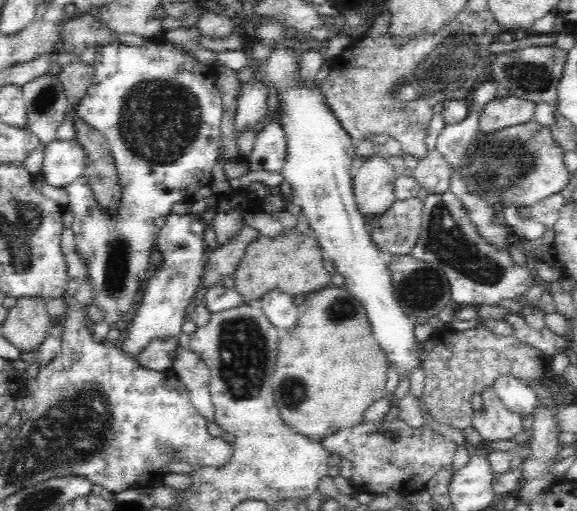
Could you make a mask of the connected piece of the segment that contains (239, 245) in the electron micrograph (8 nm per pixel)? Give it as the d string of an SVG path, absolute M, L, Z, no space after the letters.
M244 225L227 244L211 252L202 278L206 287L221 282L225 275L233 276L246 249L257 242L256 235L256 231Z

